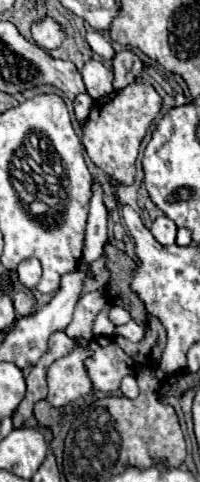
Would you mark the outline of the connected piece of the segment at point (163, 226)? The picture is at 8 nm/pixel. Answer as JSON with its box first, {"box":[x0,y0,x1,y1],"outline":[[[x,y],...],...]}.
{"box":[150,216,176,246],"outline":[[[158,216],[152,222],[150,232],[162,246],[172,246],[176,242],[176,224],[166,216]]]}

